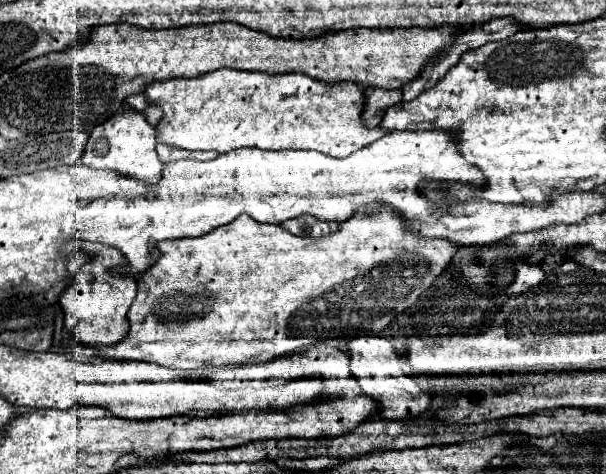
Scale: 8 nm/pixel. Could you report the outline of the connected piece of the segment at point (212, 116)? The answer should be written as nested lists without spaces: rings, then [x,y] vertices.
[[[221,68],[197,78],[181,80],[155,80],[145,86],[145,98],[163,110],[163,118],[157,124],[159,142],[183,150],[215,150],[231,152],[237,148],[259,150],[317,150],[333,158],[347,158],[349,154],[379,140],[387,130],[365,128],[361,124],[363,92],[353,82],[327,84],[305,74],[265,76],[265,72],[241,72]]]

